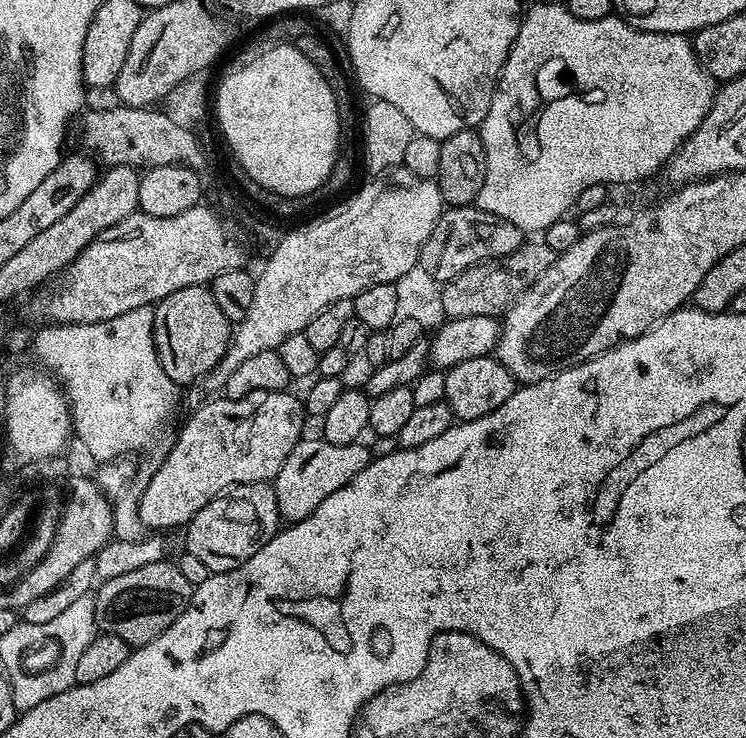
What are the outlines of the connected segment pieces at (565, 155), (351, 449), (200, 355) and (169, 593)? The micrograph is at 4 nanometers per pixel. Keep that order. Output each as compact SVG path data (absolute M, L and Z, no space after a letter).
M563 3L536 4L529 12L527 9L523 13L520 32L512 43L504 69L496 81L496 93L492 96L490 110L478 129L486 150L486 178L482 190L478 190L476 195L475 207L498 218L506 218L506 222L514 222L514 226L518 226L525 234L543 233L544 229L565 219L573 211L578 194L582 194L586 186L632 184L635 180L644 180L655 172L659 173L668 159L683 146L686 138L698 130L702 118L706 118L714 102L717 87L717 81L698 62L691 39L685 33L638 30L616 14L598 18L598 22L582 22L582 18L574 18L574 14L570 14Z
M302 438L296 443L294 450L290 450L274 481L278 510L281 517L288 522L306 518L314 510L318 510L318 506L322 506L322 502L326 502L326 498L334 494L334 490L342 490L346 482L362 474L362 470L366 470L366 466L374 459L373 453L368 453L364 442L331 444L322 438L308 439Z
M195 284L182 290L174 290L162 298L154 308L154 330L156 353L162 370L177 386L203 381L206 373L214 370L218 362L228 353L228 341L232 339L233 325L222 314L218 302L214 302L211 287Z
M167 559L154 562L150 566L142 566L130 574L122 574L122 578L105 580L94 592L96 627L101 633L122 638L132 648L140 648L146 642L154 642L154 638L158 638L158 634L162 634L162 630L169 628L178 618L178 614L182 614L182 610L186 610L192 597L193 587L194 585L190 582L186 582L182 570L178 570L175 563L169 562Z

